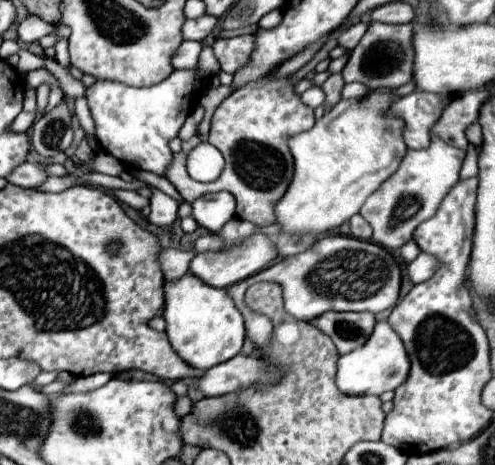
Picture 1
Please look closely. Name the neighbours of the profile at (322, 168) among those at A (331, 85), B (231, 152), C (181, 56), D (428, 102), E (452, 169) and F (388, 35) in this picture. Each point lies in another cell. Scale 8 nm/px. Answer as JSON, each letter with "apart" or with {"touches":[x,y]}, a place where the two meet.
{"A":{"touches":[334,106]},"B":{"touches":[292,167]},"C":"apart","D":{"touches":[400,119]},"E":{"touches":[383,181]},"F":{"touches":[381,90]}}

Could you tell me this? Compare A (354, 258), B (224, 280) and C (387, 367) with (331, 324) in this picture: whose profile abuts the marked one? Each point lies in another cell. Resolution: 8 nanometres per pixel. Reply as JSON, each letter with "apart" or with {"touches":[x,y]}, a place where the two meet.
{"A":{"touches":[344,311]},"B":"apart","C":{"touches":[364,342]}}

